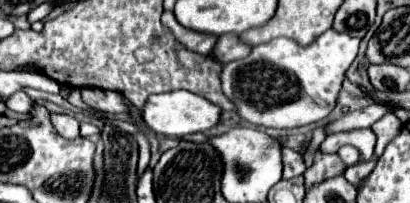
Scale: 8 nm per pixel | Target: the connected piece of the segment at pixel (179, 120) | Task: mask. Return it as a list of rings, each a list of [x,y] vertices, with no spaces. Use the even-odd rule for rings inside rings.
[[[176,90],[176,92],[166,92],[166,94],[154,94],[148,98],[148,102],[142,108],[142,120],[158,134],[172,136],[172,138],[182,138],[194,132],[206,132],[214,128],[220,120],[222,110],[208,102],[202,96],[196,96],[188,90]]]

